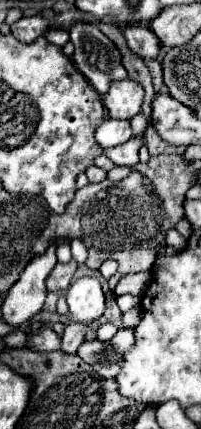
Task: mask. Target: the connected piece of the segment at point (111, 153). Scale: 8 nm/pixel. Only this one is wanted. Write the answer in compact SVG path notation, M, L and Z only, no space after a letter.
M132 136L128 142L114 146L110 150L106 150L104 154L114 160L116 166L134 166L138 164L138 150L144 146L144 136Z

